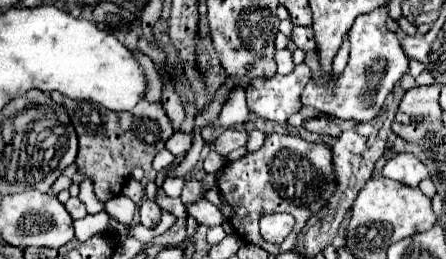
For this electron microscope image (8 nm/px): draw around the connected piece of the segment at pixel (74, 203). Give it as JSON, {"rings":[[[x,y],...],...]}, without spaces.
{"rings":[[[70,198],[64,206],[68,208],[68,212],[70,212],[70,216],[72,216],[74,220],[76,220],[76,218],[84,218],[84,216],[86,216],[86,208],[84,208],[84,204],[82,204],[78,198]]]}

